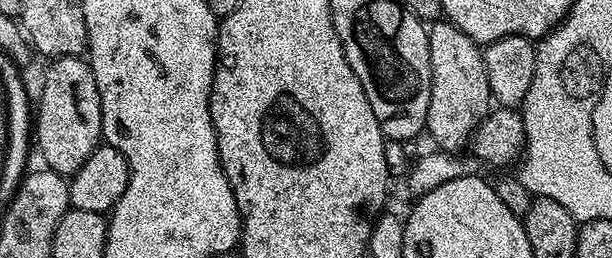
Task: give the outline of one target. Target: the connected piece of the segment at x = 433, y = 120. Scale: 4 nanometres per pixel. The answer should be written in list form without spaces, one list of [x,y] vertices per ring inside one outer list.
[[[450,21],[430,24],[429,61],[431,62],[431,96],[427,114],[426,134],[443,153],[459,153],[471,142],[471,134],[492,110],[493,100],[489,89],[489,77],[485,73],[485,61],[480,44]]]

